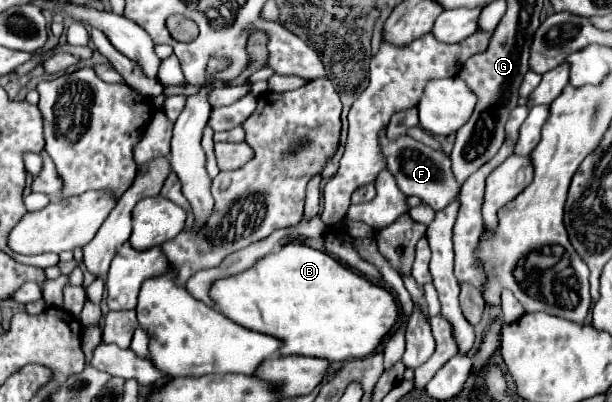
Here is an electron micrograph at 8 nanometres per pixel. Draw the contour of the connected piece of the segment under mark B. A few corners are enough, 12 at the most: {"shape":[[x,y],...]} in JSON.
{"shape":[[286,244],[210,296],[282,356],[370,356],[388,288]]}

